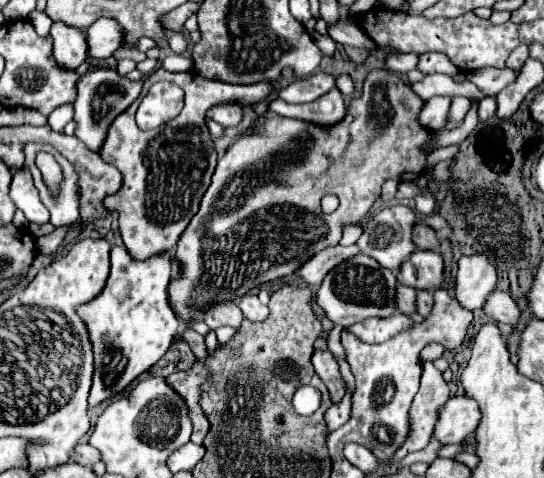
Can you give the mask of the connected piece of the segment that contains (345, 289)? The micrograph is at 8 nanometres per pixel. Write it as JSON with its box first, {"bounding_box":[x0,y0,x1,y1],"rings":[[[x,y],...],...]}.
{"bounding_box":[315,255,399,327],"rings":[[[357,255],[349,261],[343,261],[341,265],[337,265],[323,279],[315,299],[319,299],[317,303],[323,307],[323,311],[335,325],[351,327],[369,317],[383,319],[383,317],[395,315],[397,313],[397,303],[395,303],[397,285],[399,285],[399,281],[393,275],[393,271],[381,267],[369,255]]]}

